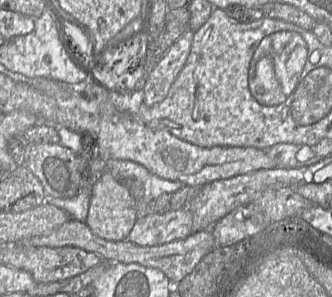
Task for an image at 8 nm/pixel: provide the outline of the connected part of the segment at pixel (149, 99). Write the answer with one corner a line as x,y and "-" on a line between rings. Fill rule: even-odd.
185,32
146,77
142,88
142,100
147,106
153,106
167,96
188,59
194,32

